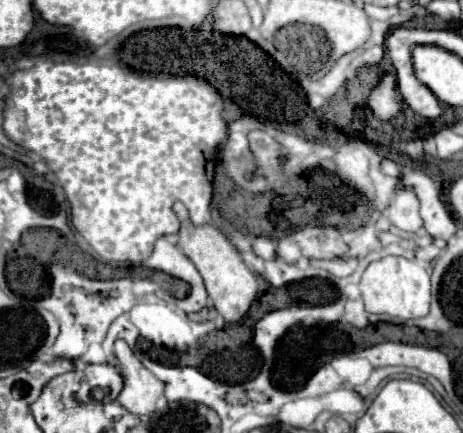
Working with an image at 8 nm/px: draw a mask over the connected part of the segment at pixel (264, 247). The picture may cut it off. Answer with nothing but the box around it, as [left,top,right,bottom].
[252,239,276,259]

